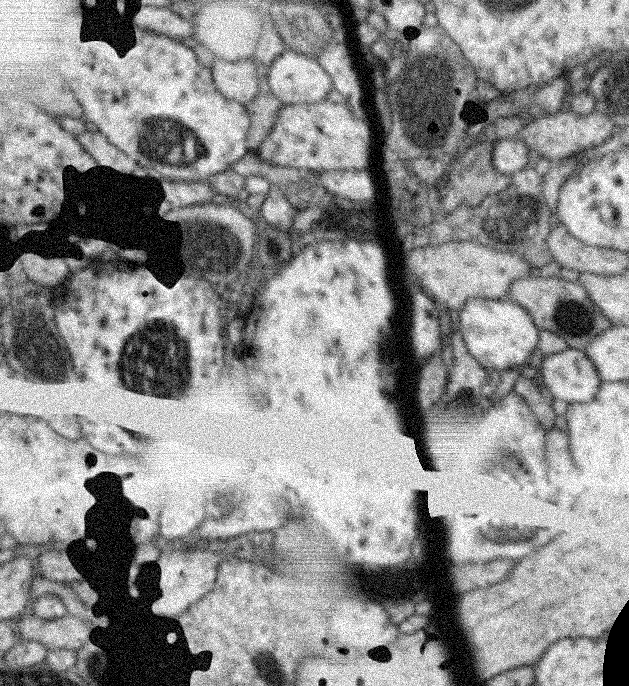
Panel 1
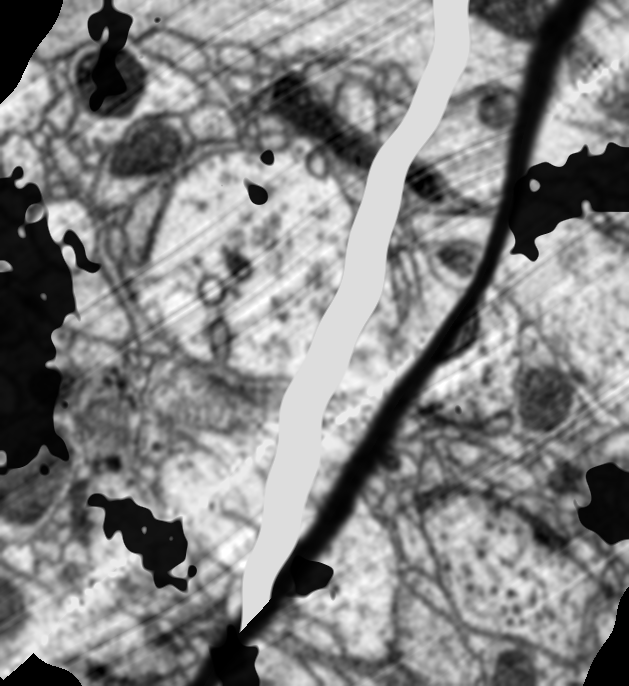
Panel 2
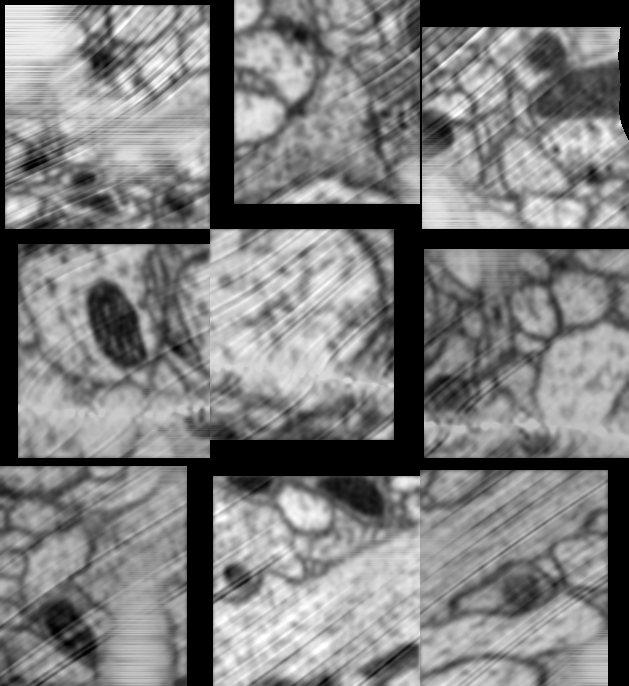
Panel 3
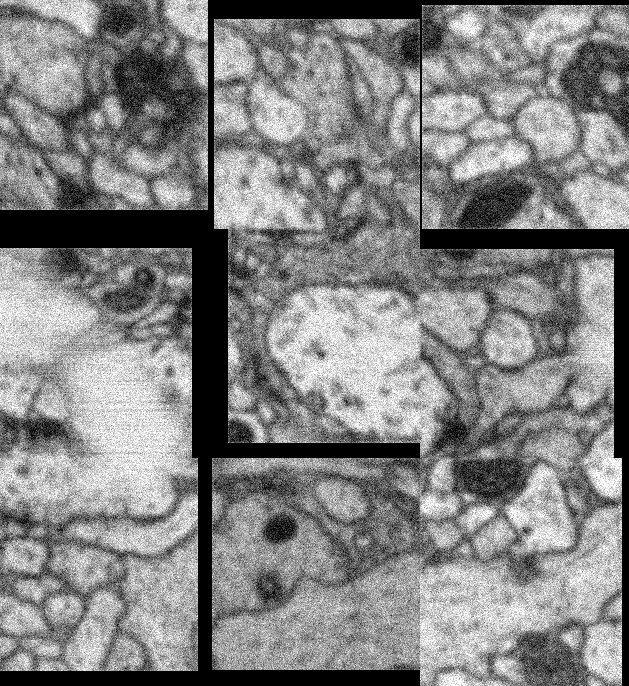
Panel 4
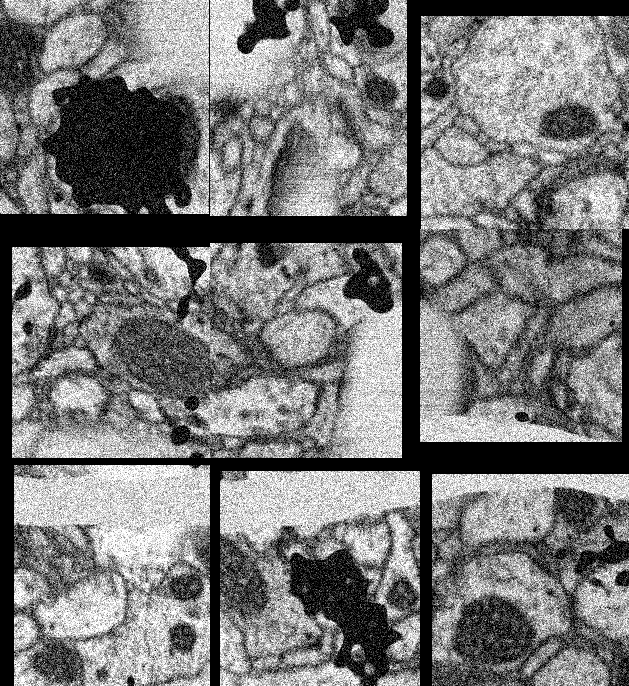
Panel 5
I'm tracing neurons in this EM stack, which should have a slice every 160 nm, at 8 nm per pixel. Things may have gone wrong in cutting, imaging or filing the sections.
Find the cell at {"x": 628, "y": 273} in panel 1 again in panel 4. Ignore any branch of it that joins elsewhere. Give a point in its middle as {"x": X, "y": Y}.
{"x": 605, "y": 292}

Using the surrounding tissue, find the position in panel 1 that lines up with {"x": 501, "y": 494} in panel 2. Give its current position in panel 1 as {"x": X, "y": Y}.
{"x": 28, "y": 224}

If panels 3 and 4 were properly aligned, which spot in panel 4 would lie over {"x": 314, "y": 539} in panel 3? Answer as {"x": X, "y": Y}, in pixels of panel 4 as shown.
{"x": 371, "y": 545}

